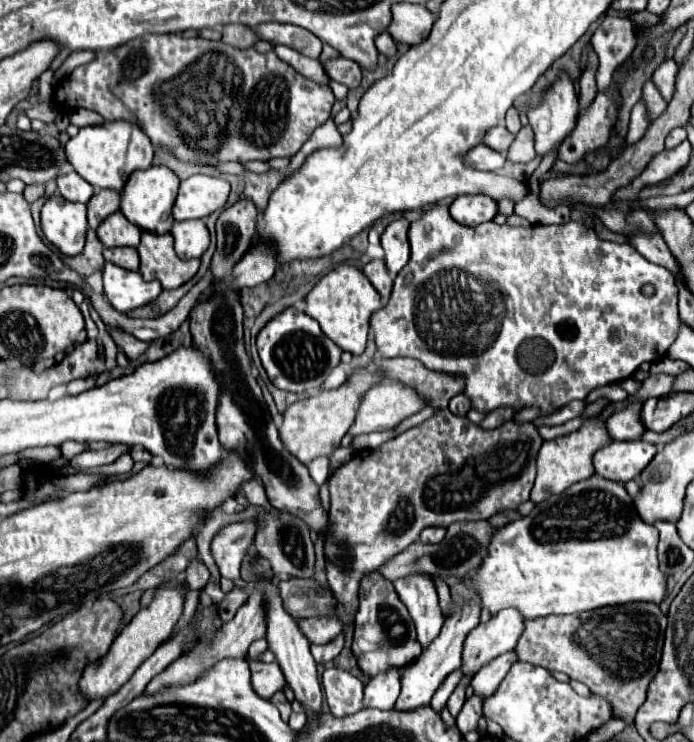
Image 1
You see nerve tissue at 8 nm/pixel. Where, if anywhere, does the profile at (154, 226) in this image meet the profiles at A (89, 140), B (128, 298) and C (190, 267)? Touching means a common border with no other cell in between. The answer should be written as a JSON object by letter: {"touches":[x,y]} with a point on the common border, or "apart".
{"A":{"touches":[134,171]},"B":"apart","C":{"touches":[156,233]}}

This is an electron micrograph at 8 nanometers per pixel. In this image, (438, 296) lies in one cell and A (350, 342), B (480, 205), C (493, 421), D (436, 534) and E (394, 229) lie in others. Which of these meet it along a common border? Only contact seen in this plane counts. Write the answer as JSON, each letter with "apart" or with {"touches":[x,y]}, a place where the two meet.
{"A":{"touches":[369,318]},"B":{"touches":[462,223]},"C":{"touches":[502,407]},"D":"apart","E":{"touches":[409,251]}}

